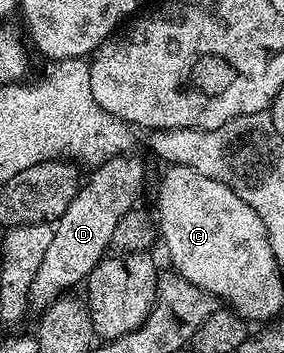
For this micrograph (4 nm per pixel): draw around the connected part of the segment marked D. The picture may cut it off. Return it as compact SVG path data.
M134 155L112 157L92 170L84 178L80 191L71 199L67 211L53 225L51 244L43 255L43 263L35 271L35 279L29 287L28 304L43 311L62 296L72 285L86 280L89 272L110 252L115 235L115 223L129 209L138 204L141 180L145 177L145 165Z

